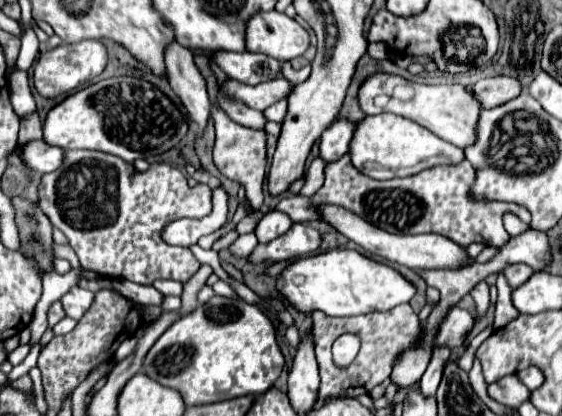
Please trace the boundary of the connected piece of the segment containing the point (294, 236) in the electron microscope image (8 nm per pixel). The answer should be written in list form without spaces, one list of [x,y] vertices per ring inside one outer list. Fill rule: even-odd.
[[[292,223],[292,227],[284,235],[268,243],[260,243],[248,257],[248,263],[278,263],[296,255],[310,255],[320,247],[320,241],[322,237],[314,227],[306,223]]]

